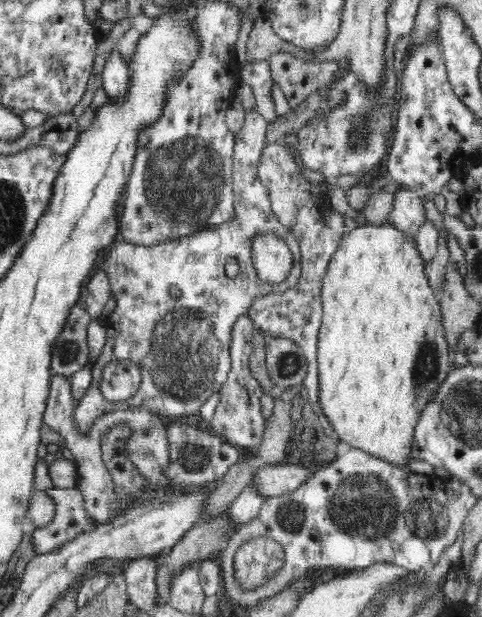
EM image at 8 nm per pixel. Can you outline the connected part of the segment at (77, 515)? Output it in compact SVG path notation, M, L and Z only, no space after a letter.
M53 487L49 489L47 496L54 502L55 516L49 524L33 532L33 544L37 555L57 550L59 544L70 542L89 526L83 494L77 488Z

